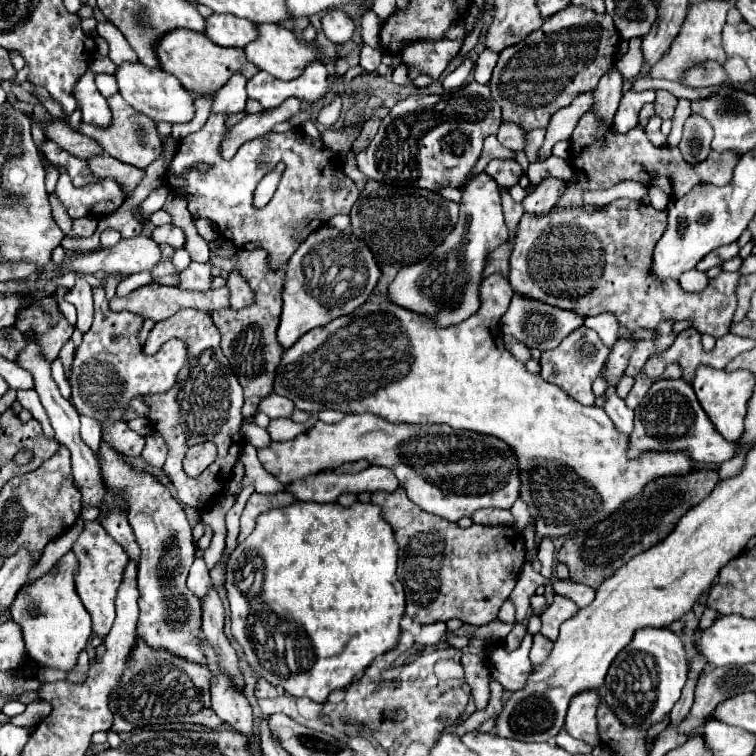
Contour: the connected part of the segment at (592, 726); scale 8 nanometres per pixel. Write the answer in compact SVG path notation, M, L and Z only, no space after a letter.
M598 691L578 693L578 697L574 697L574 701L570 701L570 709L568 709L568 715L566 715L564 729L574 739L582 739L590 745L600 745L598 725L596 725L598 701L600 701Z

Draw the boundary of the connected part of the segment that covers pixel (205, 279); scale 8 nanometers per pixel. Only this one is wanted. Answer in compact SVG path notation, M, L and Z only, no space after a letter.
M192 263L188 269L178 273L178 285L180 289L194 289L194 291L208 291L212 287L212 275L210 275L208 263Z

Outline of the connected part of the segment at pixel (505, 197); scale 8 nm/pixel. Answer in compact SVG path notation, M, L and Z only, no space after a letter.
M502 189L500 197L502 197L504 217L506 217L506 225L508 225L508 229L510 229L510 243L512 243L514 233L516 233L516 227L518 227L518 221L520 221L522 213L524 213L524 207L522 207L520 203L514 203L514 201L512 201L512 197L510 197L508 189Z

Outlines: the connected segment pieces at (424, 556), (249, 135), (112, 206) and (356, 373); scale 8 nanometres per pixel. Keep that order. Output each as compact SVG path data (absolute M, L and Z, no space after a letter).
M398 487L394 493L386 491L374 491L372 503L380 505L384 511L386 521L392 525L396 541L400 545L400 561L398 561L398 579L404 585L406 593L406 617L420 625L436 623L436 621L448 621L448 619L462 619L470 625L486 625L498 617L500 605L510 597L520 569L526 561L526 543L520 529L514 525L470 525L468 529L458 527L452 521L446 521L444 517L426 513L414 505L406 491Z
M292 97L290 101L286 101L286 105L282 105L282 109L270 109L270 113L262 111L258 115L246 115L240 123L230 127L230 131L226 133L220 145L220 155L224 159L232 159L242 143L266 135L272 129L272 125L290 119L298 111L300 111L300 101L294 101Z
M60 175L54 193L72 219L110 215L126 199L122 187L112 179L102 179L88 187L74 187L68 175Z
M500 273L486 277L482 287L480 287L482 307L478 309L478 313L474 317L468 317L460 325L452 325L452 327L446 327L446 329L434 327L426 317L410 313L408 309L394 305L392 301L382 301L380 305L374 303L374 301L366 301L366 307L358 307L352 315L336 317L330 323L326 323L324 327L316 327L316 329L308 331L292 347L284 349L282 361L280 361L280 365L276 369L276 377L274 377L274 393L288 397L296 405L296 409L306 411L306 413L320 413L324 409L336 409L336 411L344 411L344 413L374 413L376 417L382 417L390 423L410 423L410 425L420 425L420 423L442 425L442 423L446 423L452 429L468 429L468 431L500 437L502 441L506 441L514 449L514 453L520 461L522 499L528 503L530 515L536 523L536 535L538 537L562 537L562 535L578 533L582 529L590 529L590 525L596 525L598 521L602 521L602 517L614 513L614 509L618 509L618 505L622 505L622 501L628 501L630 497L634 497L634 493L640 493L642 485L646 485L646 481L652 481L654 477L662 477L666 473L688 473L690 471L690 457L686 453L644 453L638 461L630 461L626 457L628 439L618 437L618 431L614 429L614 423L610 421L610 417L606 415L604 409L600 409L596 405L594 407L580 405L578 401L568 397L560 387L542 381L540 375L534 377L532 373L528 373L526 367L514 359L514 355L504 347L502 331L500 331L500 319L506 313L512 295L514 295L514 291L512 291L510 283Z

